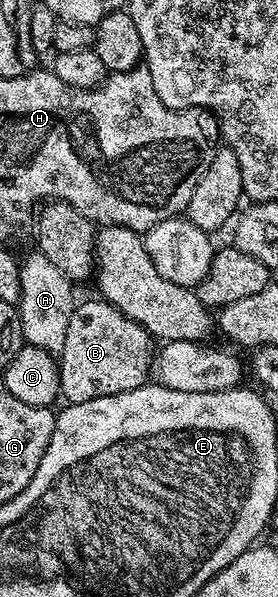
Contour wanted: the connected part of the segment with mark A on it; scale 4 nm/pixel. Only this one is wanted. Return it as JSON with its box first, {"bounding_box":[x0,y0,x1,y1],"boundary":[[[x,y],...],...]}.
{"bounding_box":[19,252,75,355],"boundary":[[[32,252],[21,262],[21,300],[19,309],[23,336],[26,343],[35,348],[43,348],[48,354],[60,355],[63,340],[67,340],[67,324],[71,320],[71,312],[75,305],[73,298],[74,283],[70,282],[47,256],[40,252]]]}

